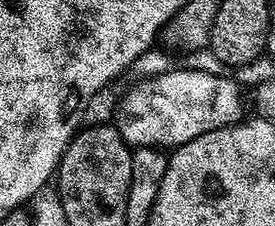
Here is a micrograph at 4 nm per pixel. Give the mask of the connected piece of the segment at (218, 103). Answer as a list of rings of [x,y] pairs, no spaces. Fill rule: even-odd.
[[[189,68],[171,69],[169,72],[149,77],[145,83],[136,87],[125,99],[121,99],[115,112],[114,125],[129,147],[159,146],[161,148],[178,148],[203,134],[212,134],[227,126],[237,125],[240,118],[241,87],[231,77],[206,74]]]

